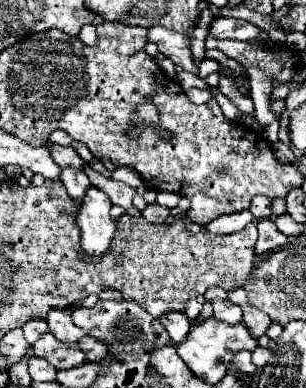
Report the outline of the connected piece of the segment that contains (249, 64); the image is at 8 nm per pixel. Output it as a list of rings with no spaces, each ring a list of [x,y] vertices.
[[[211,35],[207,37],[207,49],[219,49],[223,51],[227,57],[233,57],[237,59],[239,63],[243,63],[249,71],[249,95],[253,99],[253,105],[255,105],[255,119],[265,125],[265,137],[275,143],[277,141],[277,129],[279,129],[279,121],[275,117],[275,113],[269,109],[269,93],[273,89],[273,75],[281,71],[281,63],[279,63],[279,55],[269,51],[263,43],[247,43],[247,41],[235,41],[235,39],[213,39]]]

